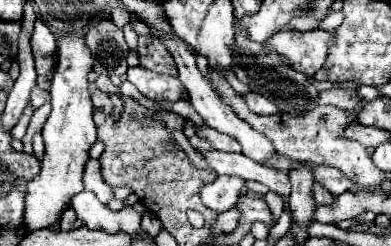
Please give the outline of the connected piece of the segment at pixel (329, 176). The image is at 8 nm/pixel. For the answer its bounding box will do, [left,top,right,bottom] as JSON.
[311,165,361,195]

